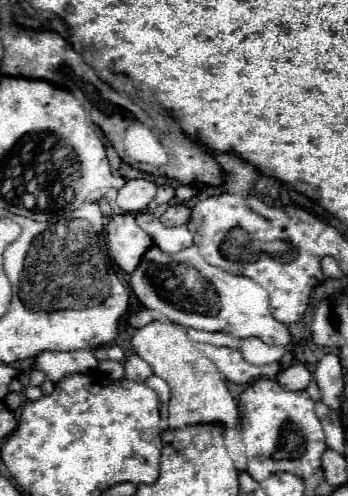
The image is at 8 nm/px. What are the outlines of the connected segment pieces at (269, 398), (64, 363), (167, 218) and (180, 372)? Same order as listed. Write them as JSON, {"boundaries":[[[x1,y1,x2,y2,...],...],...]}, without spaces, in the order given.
{"boundaries":[[[258,379,242,393,240,407,246,423,242,425,242,441,252,477,290,471,300,479,308,479,320,469,320,457,326,449,324,431,314,413,314,401,306,391,286,391,276,379]],[[44,351,36,357,36,367,50,379,58,381,70,373,86,373,98,367,98,359,92,351,70,351,70,353,50,353]],[[172,205,164,215,162,215,162,223,166,227,176,227,176,225,186,225,190,217,190,209,186,205]],[[152,321,136,329,130,343,134,351,152,367,154,375,162,377,170,385,170,429,180,429,194,423,224,423,228,435,236,431,238,409,226,387,226,379,220,375,218,367,214,367,214,363,210,363,210,359,196,349,182,325,172,321]]]}

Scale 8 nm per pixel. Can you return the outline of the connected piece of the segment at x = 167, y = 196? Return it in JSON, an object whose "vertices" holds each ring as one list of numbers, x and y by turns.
{"vertices":[[166,183,166,185,160,185,160,187,158,187,158,193,156,193,156,203,170,203,174,197,176,197,174,187,172,187,170,183]]}

